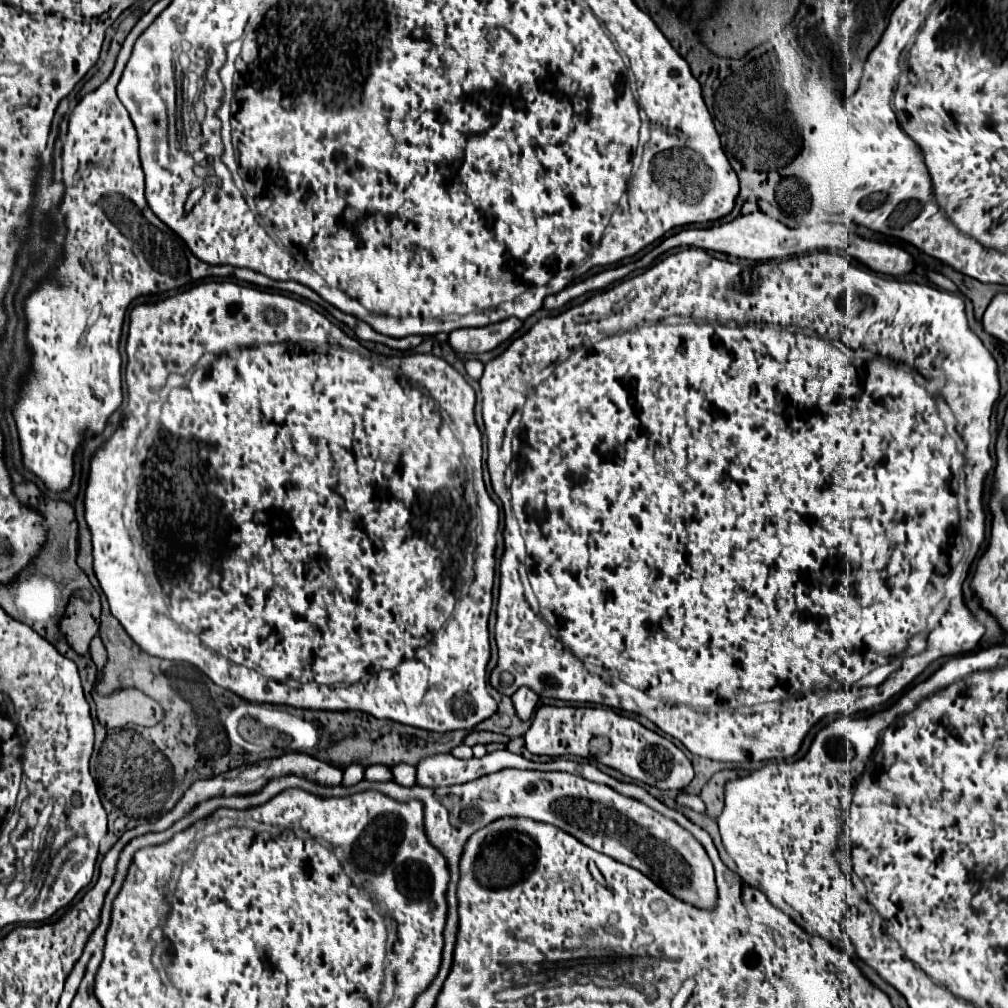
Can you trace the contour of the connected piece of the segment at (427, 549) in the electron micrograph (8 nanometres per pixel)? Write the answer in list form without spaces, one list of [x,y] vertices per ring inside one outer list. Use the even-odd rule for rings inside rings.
[[[232,281],[204,283],[154,305],[136,305],[130,313],[126,345],[128,407],[124,409],[122,425],[114,437],[94,455],[86,487],[86,521],[92,531],[94,571],[108,597],[112,615],[142,651],[192,663],[216,685],[238,693],[246,701],[284,703],[302,709],[328,711],[358,709],[378,719],[392,719],[440,733],[474,729],[474,725],[482,723],[496,711],[496,703],[486,689],[486,665],[490,659],[488,615],[492,607],[494,549],[498,533],[498,507],[490,499],[483,480],[482,435],[474,421],[474,389],[440,357],[394,357],[394,371],[370,361],[370,353],[358,353],[366,351],[360,347],[358,340],[346,335],[308,303]],[[200,353],[214,353],[218,359],[210,369],[198,369],[186,387],[170,391],[168,403],[162,409],[162,425],[166,425],[170,433],[164,429],[162,437],[150,447],[148,454],[135,454],[138,435],[148,425],[148,405],[158,401],[158,391],[166,385],[168,375],[176,373],[180,365],[186,363],[184,357],[198,357]],[[448,619],[450,633],[444,633],[440,629]]]

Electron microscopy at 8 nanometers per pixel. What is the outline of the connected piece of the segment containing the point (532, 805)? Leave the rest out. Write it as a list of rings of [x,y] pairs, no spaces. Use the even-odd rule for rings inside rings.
[[[502,769],[498,773],[484,775],[476,781],[454,785],[454,797],[468,799],[470,817],[498,819],[504,815],[518,815],[558,825],[584,845],[642,871],[670,895],[698,909],[714,909],[718,903],[714,867],[704,847],[676,821],[660,815],[658,811],[646,807],[636,799],[616,793],[606,785],[586,781],[572,773]],[[644,829],[646,829],[646,853],[644,853]]]

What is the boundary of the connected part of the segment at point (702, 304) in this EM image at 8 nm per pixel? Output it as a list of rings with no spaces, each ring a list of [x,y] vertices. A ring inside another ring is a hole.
[[[690,247],[688,249],[682,249],[682,251],[674,253],[674,255],[670,255],[666,259],[662,259],[660,263],[648,267],[644,273],[640,273],[636,277],[630,277],[630,279],[626,279],[626,281],[622,281],[622,283],[618,283],[618,285],[614,285],[610,289],[604,289],[604,291],[592,295],[584,303],[580,303],[576,307],[570,307],[568,311],[564,311],[564,313],[560,313],[556,317],[548,317],[548,319],[538,321],[530,331],[526,331],[524,335],[516,337],[502,355],[498,355],[496,359],[492,359],[492,361],[486,363],[484,375],[480,379],[480,387],[482,387],[482,397],[484,397],[484,401],[482,401],[482,413],[484,413],[485,435],[488,440],[488,458],[486,459],[486,463],[488,471],[490,471],[490,479],[492,479],[494,493],[502,499],[502,508],[505,515],[505,528],[503,530],[504,553],[499,568],[501,575],[500,591],[496,609],[498,663],[496,668],[492,670],[489,678],[490,685],[496,691],[500,691],[502,695],[512,695],[516,689],[528,687],[538,697],[554,697],[554,699],[576,701],[576,703],[602,703],[602,705],[614,707],[614,709],[634,711],[634,713],[642,715],[650,721],[654,721],[666,735],[678,739],[690,753],[694,753],[698,757],[714,759],[714,761],[734,761],[734,763],[742,763],[742,761],[786,759],[786,757],[796,755],[796,751],[800,749],[800,743],[806,737],[806,733],[810,731],[810,727],[814,723],[818,723],[823,717],[827,715],[857,716],[865,711],[870,711],[870,709],[882,707],[892,695],[896,695],[908,683],[912,683],[938,657],[958,655],[958,653],[972,651],[978,645],[978,641],[984,635],[984,631],[986,631],[984,623],[964,603],[964,595],[962,592],[962,584],[965,581],[964,579],[966,579],[964,569],[960,569],[958,580],[948,580],[948,577],[951,576],[957,566],[966,561],[963,557],[964,554],[968,553],[968,547],[974,545],[974,557],[976,557],[976,553],[980,549],[980,543],[984,541],[984,529],[986,529],[984,527],[984,521],[986,521],[986,515],[984,515],[984,507],[982,507],[982,491],[984,491],[984,479],[990,473],[992,465],[994,465],[992,463],[992,457],[990,457],[990,451],[988,451],[990,449],[990,415],[992,415],[992,407],[994,407],[994,403],[996,403],[996,399],[1000,395],[1000,377],[998,377],[998,365],[996,365],[994,357],[990,355],[990,351],[982,345],[982,341],[978,339],[978,335],[968,325],[966,305],[964,305],[964,299],[959,294],[937,289],[929,283],[920,284],[910,283],[910,281],[900,281],[898,279],[888,279],[884,275],[872,273],[872,271],[856,265],[846,255],[836,255],[836,253],[826,253],[826,251],[812,253],[812,255],[804,255],[804,257],[794,257],[794,259],[788,259],[788,261],[764,261],[764,263],[744,265],[744,263],[722,261],[722,259],[716,259],[716,257],[708,255],[705,250]],[[856,349],[866,349],[866,351],[872,351],[872,353],[880,353],[882,357],[872,359],[872,361],[866,361],[864,367],[856,367],[849,359],[851,350],[852,354],[855,354]],[[914,367],[926,379],[935,378],[927,381],[915,371]],[[520,409],[522,409],[522,417],[520,417],[520,431],[518,431],[516,429],[518,423],[512,423],[512,417]],[[512,445],[514,445],[514,453],[516,453],[518,473],[516,471],[513,472],[509,465],[514,457]],[[966,487],[967,495],[965,499],[958,499],[958,496],[962,492],[965,494]],[[527,551],[530,559],[532,559],[532,569],[530,569],[532,589],[524,564]],[[502,671],[510,671],[514,675],[514,683],[512,685],[500,687],[498,675]]]

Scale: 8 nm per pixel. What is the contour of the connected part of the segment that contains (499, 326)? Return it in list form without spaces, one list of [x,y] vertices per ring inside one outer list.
[[[510,317],[494,325],[478,329],[456,329],[448,335],[448,343],[456,353],[486,353],[512,337],[520,329],[520,319]]]

